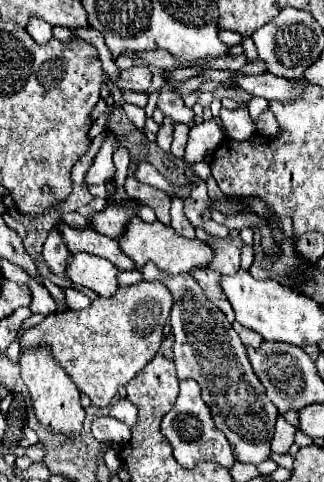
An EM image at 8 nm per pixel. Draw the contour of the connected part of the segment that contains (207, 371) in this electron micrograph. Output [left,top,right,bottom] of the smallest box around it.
[142,262,278,464]

